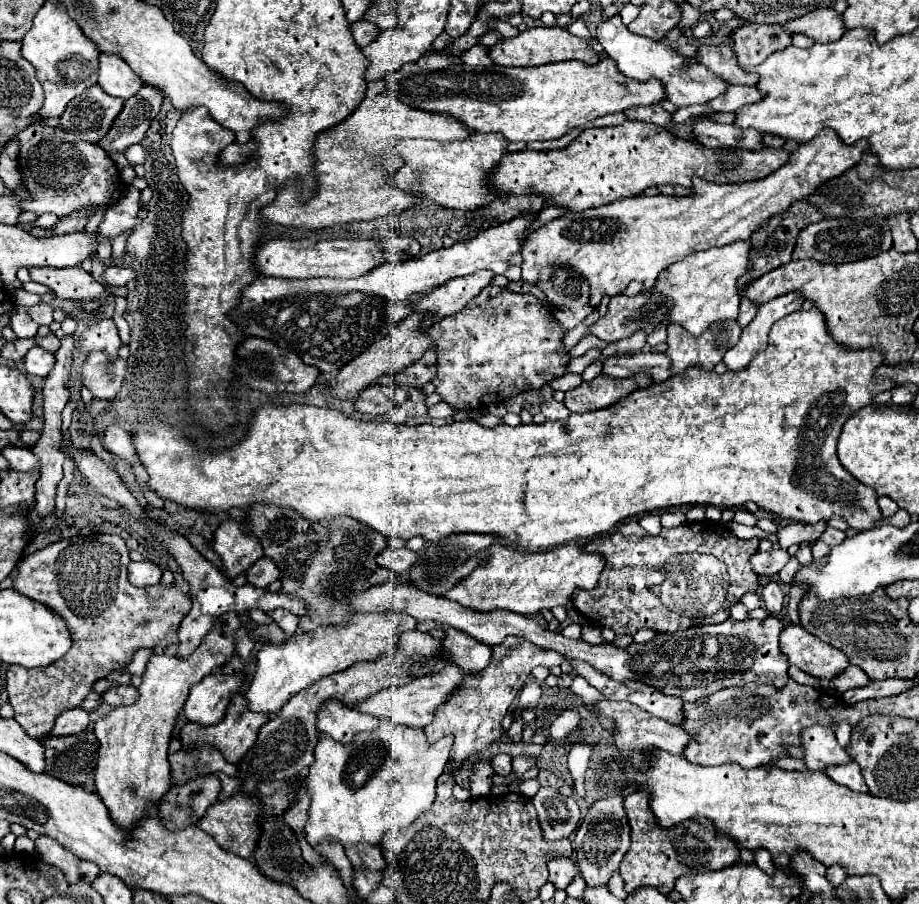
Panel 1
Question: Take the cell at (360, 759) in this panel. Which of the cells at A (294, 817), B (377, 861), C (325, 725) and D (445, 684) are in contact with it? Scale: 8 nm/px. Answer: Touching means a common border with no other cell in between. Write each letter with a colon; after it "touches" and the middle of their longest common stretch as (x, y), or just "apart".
A: touches (309, 807)
B: touches (363, 842)
C: touches (355, 735)
D: touches (406, 725)

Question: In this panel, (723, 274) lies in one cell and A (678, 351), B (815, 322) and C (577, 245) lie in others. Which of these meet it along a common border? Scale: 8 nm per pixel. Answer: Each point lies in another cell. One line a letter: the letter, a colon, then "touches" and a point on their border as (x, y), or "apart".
A: touches (704, 332)
B: apart
C: touches (696, 252)

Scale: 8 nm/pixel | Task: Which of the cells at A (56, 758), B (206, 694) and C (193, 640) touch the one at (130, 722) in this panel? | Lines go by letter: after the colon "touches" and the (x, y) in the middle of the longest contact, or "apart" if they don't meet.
A: touches (97, 752)
B: touches (190, 688)
C: touches (199, 643)

